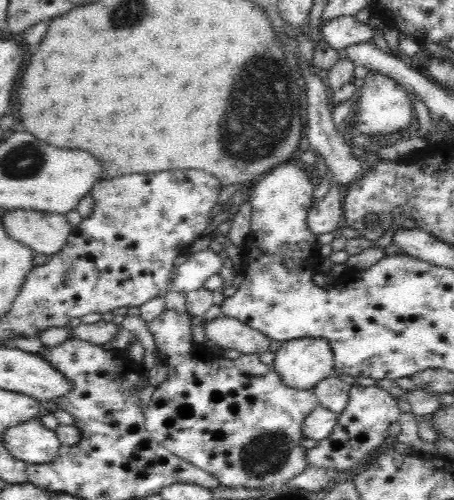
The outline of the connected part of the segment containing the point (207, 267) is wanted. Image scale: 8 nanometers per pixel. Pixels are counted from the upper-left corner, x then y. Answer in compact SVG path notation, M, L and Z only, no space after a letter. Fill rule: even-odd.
M211 249L188 254L184 262L174 268L169 290L186 294L202 288L209 276L219 274L223 262Z

